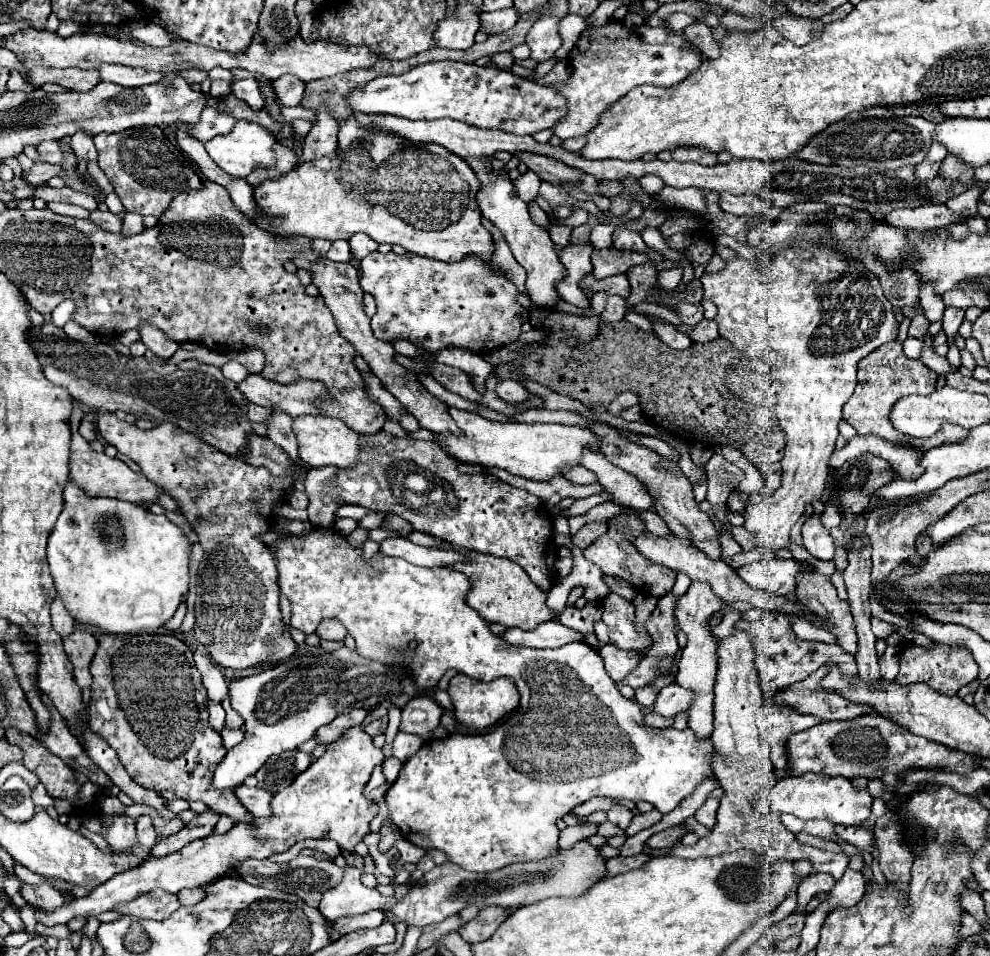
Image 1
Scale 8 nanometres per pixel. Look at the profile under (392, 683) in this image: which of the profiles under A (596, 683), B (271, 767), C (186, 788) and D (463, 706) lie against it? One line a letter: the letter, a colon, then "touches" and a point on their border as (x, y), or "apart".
A: touches (371, 658)
B: touches (272, 755)
C: touches (212, 777)
D: apart

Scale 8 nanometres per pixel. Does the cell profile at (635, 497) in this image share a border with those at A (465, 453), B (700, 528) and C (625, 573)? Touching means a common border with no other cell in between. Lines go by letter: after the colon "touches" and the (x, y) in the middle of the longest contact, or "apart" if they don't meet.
A: touches (591, 451)
B: touches (631, 475)
C: touches (631, 507)

